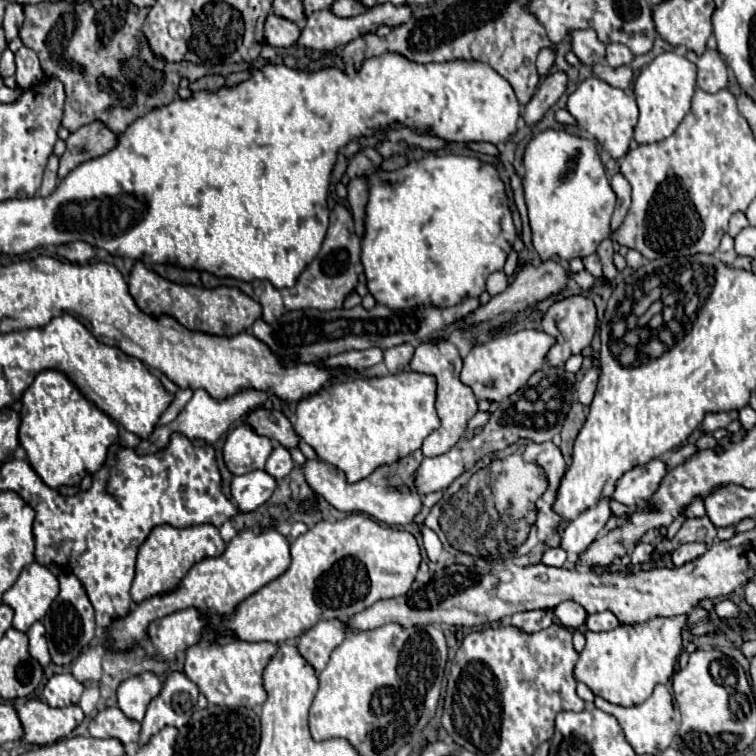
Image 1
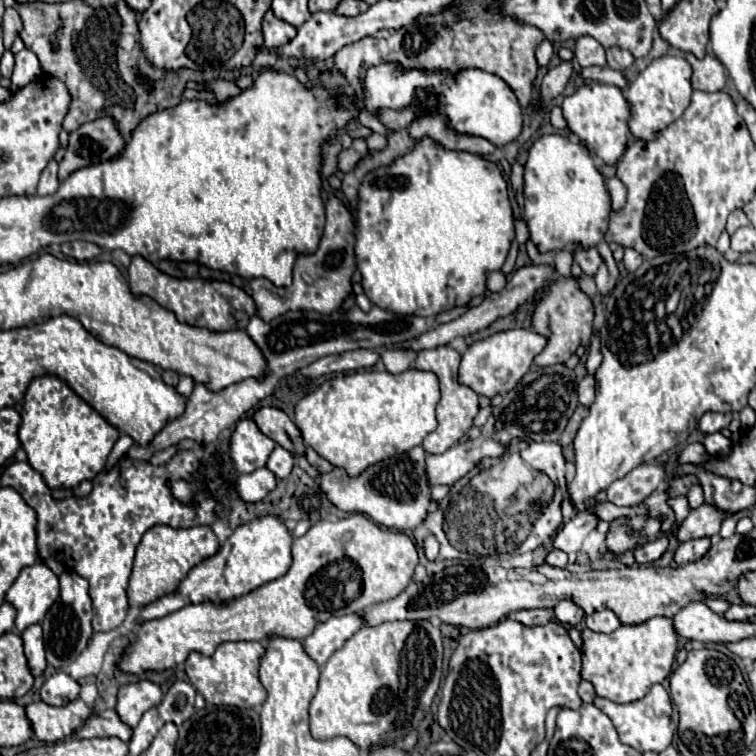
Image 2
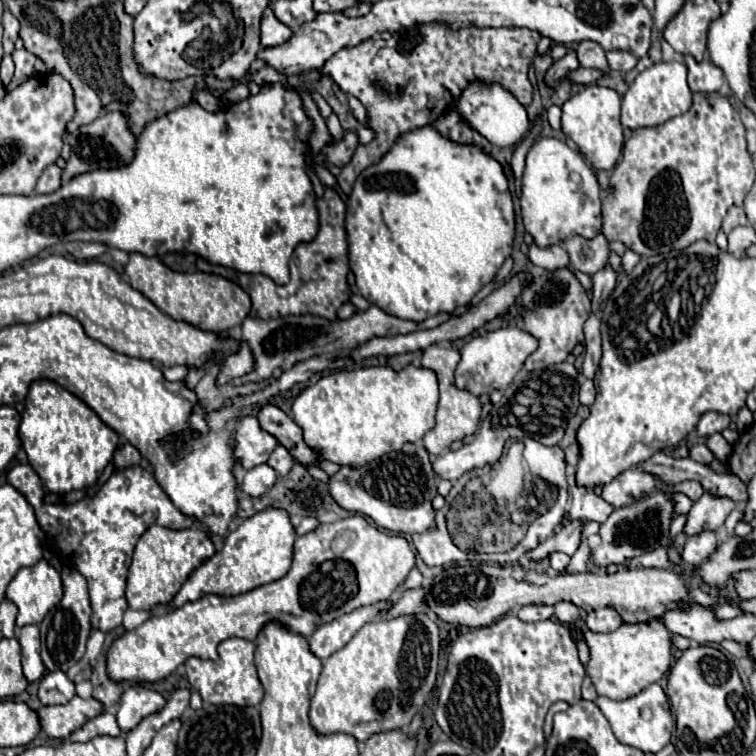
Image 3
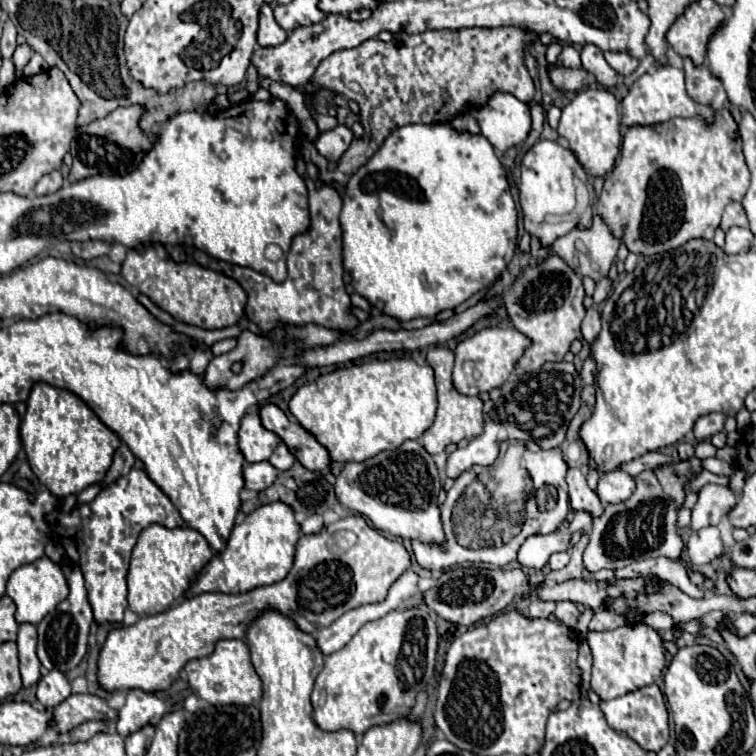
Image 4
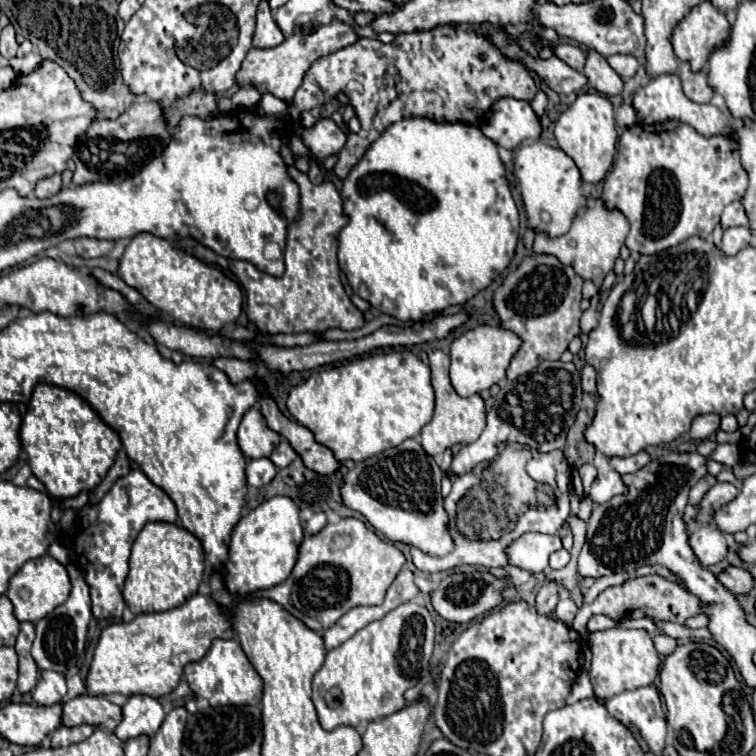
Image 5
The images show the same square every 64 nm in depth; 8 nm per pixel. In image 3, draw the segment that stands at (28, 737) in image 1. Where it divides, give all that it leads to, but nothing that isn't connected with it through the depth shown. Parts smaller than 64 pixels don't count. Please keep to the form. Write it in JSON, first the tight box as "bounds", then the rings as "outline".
{"bounds":[36,696,102,738],"outline":[[[74,696],[68,704],[62,706],[42,706],[36,710],[40,732],[46,738],[68,738],[76,728],[100,712],[102,704],[98,700],[84,700],[80,696]]]}

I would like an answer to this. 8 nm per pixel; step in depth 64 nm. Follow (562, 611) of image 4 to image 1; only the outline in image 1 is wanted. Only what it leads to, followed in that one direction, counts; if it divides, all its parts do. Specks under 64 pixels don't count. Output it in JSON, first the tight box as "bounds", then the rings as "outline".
{"bounds":[554,602,588,630],"outline":[[[562,602],[562,604],[558,604],[554,608],[554,614],[562,622],[562,626],[572,628],[572,630],[580,628],[586,622],[586,616],[588,616],[586,610],[580,604],[576,604],[576,602]]]}

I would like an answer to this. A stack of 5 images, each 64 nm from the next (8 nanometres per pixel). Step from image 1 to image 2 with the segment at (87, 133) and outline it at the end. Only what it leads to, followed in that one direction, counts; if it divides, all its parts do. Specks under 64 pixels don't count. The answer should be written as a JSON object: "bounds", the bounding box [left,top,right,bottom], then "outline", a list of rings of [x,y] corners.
{"bounds":[58,116,124,180],"outline":[[[108,116],[82,124],[70,134],[66,154],[60,162],[58,178],[66,180],[76,168],[98,164],[100,160],[110,160],[116,156],[116,152],[120,152],[120,148],[124,148],[124,140]]]}

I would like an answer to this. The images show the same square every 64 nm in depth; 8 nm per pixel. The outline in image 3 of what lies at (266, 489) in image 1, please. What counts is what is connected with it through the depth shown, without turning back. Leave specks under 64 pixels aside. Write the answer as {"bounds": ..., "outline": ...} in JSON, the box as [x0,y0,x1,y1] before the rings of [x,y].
{"bounds":[240,464,276,498],"outline":[[[260,464],[252,470],[246,470],[242,480],[240,480],[240,488],[252,496],[252,498],[258,498],[262,496],[266,490],[270,490],[276,482],[276,472],[268,466],[268,464]]]}

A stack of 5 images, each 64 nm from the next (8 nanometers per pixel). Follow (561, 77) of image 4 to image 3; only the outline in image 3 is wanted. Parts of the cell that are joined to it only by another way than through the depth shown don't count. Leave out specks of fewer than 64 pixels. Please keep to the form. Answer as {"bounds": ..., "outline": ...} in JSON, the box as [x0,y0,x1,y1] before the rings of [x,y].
{"bounds":[568,68,608,84],"outline":[[[578,68],[576,72],[570,72],[568,78],[576,84],[596,84],[598,80],[606,78],[608,74],[604,74],[602,70],[596,70],[596,68]]]}

